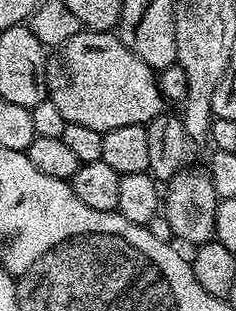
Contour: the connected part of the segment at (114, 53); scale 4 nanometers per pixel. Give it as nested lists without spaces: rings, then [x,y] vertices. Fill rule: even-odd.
[[[79,30],[71,40],[51,51],[46,62],[46,91],[48,99],[56,102],[60,114],[64,114],[67,124],[89,126],[101,133],[116,130],[116,126],[146,125],[152,118],[163,115],[166,107],[155,71],[140,62],[114,32]]]

